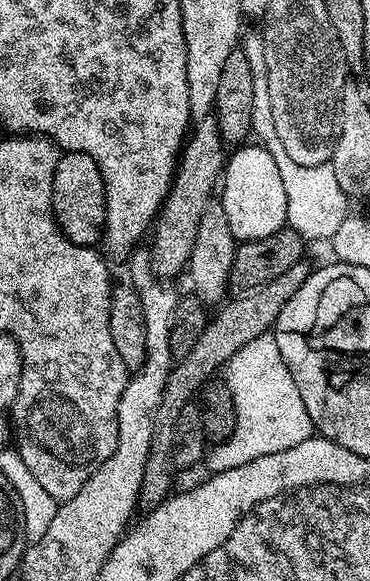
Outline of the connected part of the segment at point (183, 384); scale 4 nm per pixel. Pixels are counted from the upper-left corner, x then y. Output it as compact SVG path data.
M301 260L294 264L294 268L282 272L278 280L270 280L270 284L249 286L236 292L240 294L233 293L217 309L221 310L209 317L202 336L198 336L198 344L194 344L194 348L190 348L190 352L186 352L186 356L173 365L166 380L166 388L162 392L162 400L154 411L154 436L150 440L150 456L146 456L146 469L142 471L142 488L138 503L141 511L152 510L173 493L174 424L178 424L178 415L182 413L182 408L186 408L186 404L197 397L198 392L203 390L204 383L215 375L212 373L219 366L221 369L227 364L230 356L238 352L238 348L246 348L250 340L265 337L275 327L282 308L286 308L286 300L290 300L290 296L294 296L294 292L302 288L313 269L313 263Z

